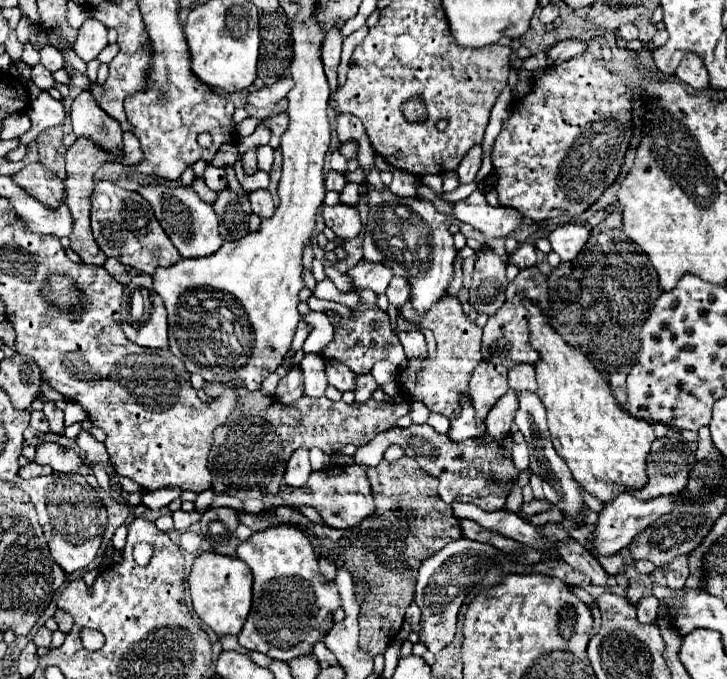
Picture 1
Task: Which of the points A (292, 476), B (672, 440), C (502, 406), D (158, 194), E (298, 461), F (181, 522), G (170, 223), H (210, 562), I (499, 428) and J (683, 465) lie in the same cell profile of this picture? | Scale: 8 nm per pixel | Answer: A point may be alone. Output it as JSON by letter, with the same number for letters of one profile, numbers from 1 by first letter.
{"A":1,"B":2,"C":3,"D":4,"E":1,"F":5,"G":4,"H":6,"I":3,"J":2}

